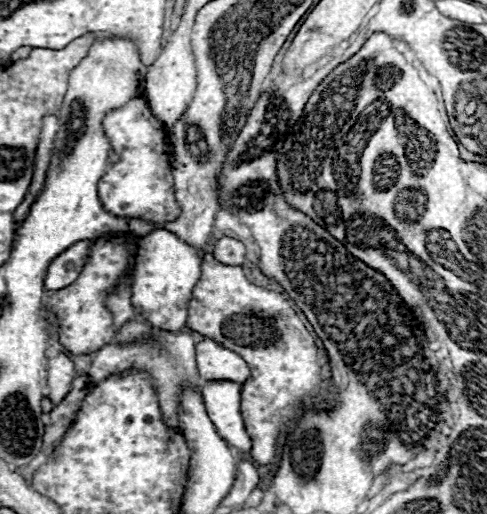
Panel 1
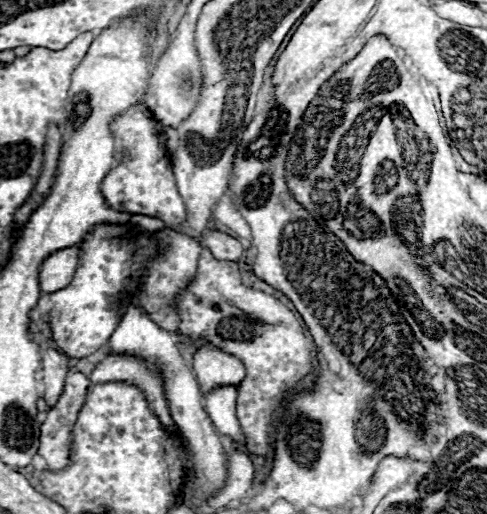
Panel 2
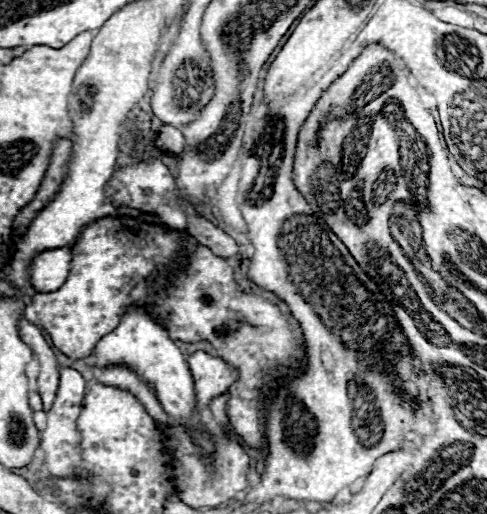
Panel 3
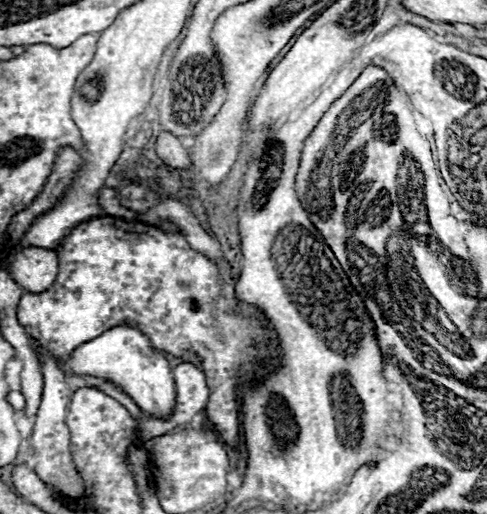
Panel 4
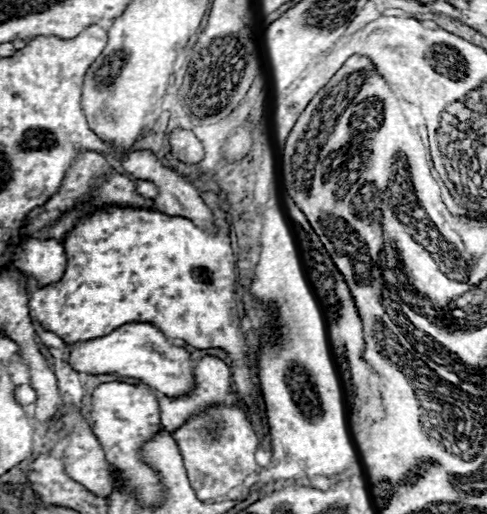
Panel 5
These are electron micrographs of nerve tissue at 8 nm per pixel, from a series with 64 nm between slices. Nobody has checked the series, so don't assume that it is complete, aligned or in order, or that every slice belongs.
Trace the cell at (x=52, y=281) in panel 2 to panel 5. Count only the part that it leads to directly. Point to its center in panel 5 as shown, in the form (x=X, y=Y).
(x=45, y=260)

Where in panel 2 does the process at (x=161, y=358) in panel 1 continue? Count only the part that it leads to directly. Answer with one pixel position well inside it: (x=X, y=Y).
(x=114, y=369)

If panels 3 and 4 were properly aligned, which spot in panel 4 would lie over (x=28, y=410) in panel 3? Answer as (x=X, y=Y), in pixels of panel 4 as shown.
(x=15, y=411)

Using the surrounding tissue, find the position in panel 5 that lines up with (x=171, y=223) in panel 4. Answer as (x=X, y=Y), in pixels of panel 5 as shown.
(x=185, y=213)

